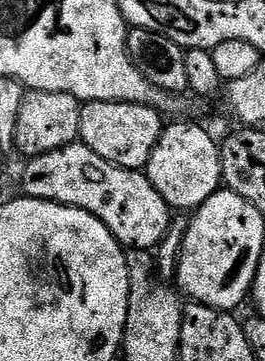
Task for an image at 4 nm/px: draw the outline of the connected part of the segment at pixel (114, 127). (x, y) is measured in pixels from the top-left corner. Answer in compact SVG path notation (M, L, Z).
M87 102L80 112L78 137L96 156L125 170L142 170L148 164L164 129L164 121L153 106L131 102Z

